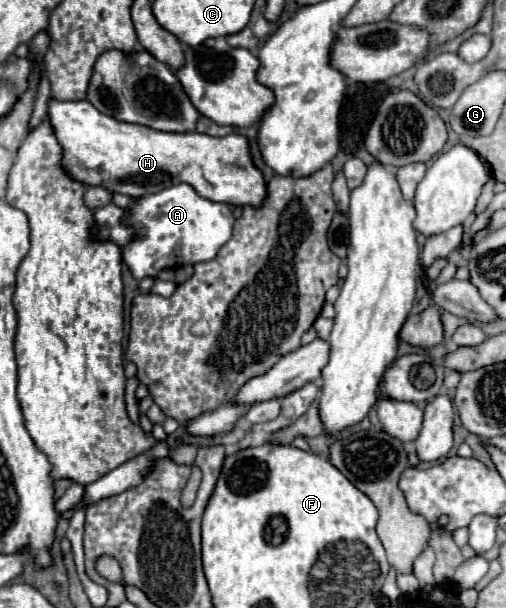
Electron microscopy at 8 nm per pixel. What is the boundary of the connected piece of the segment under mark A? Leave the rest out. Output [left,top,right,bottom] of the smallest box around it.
[122,184,234,280]

